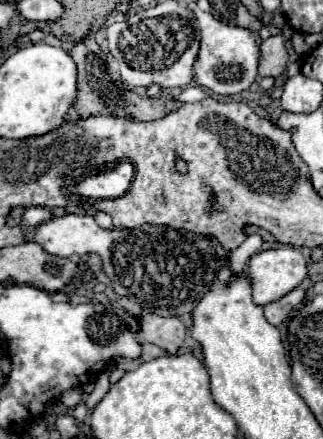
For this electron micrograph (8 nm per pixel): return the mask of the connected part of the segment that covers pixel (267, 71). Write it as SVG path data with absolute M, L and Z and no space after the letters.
M284 25L280 31L282 33L264 39L260 45L260 53L262 53L260 77L280 77L288 65L286 43L290 41L294 31L288 25Z

